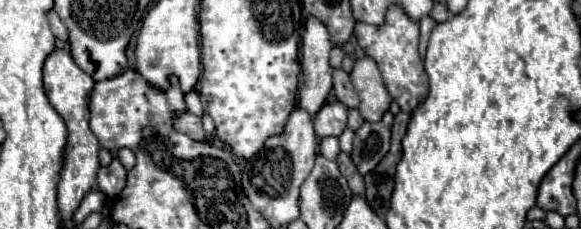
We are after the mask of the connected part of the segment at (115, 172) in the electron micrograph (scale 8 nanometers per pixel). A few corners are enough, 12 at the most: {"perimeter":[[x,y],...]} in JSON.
{"perimeter":[[118,158],[100,168],[98,186],[116,198],[126,186],[126,170]]}

